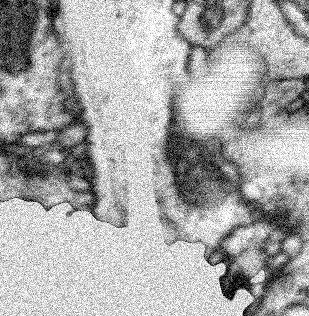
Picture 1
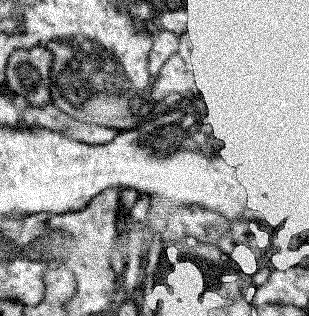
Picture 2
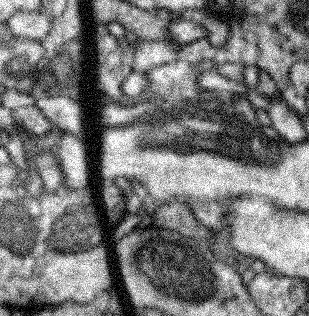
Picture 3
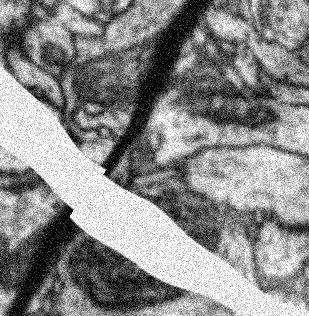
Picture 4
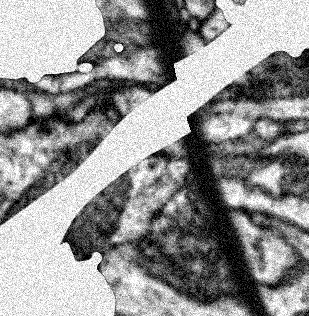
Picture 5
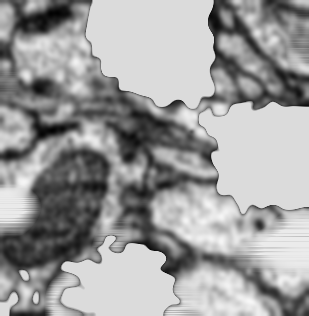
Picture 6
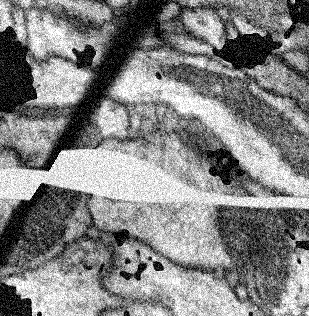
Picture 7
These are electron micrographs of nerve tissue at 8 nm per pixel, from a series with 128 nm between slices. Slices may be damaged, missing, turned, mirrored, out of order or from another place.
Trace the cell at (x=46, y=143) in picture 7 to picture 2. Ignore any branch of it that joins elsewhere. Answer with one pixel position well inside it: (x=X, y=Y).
(x=0, y=110)

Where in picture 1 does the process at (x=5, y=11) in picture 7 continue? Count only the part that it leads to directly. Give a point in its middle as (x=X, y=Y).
(x=208, y=25)

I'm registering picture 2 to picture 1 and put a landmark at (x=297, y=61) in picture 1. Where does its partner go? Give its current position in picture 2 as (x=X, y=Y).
(x=90, y=11)

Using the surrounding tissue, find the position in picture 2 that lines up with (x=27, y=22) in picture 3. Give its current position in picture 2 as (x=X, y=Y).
(x=12, y=8)

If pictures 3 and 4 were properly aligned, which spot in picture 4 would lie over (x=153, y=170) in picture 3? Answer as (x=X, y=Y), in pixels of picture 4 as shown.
(x=150, y=144)

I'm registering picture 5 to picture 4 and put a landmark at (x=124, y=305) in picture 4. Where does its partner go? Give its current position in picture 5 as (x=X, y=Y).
(x=220, y=307)

